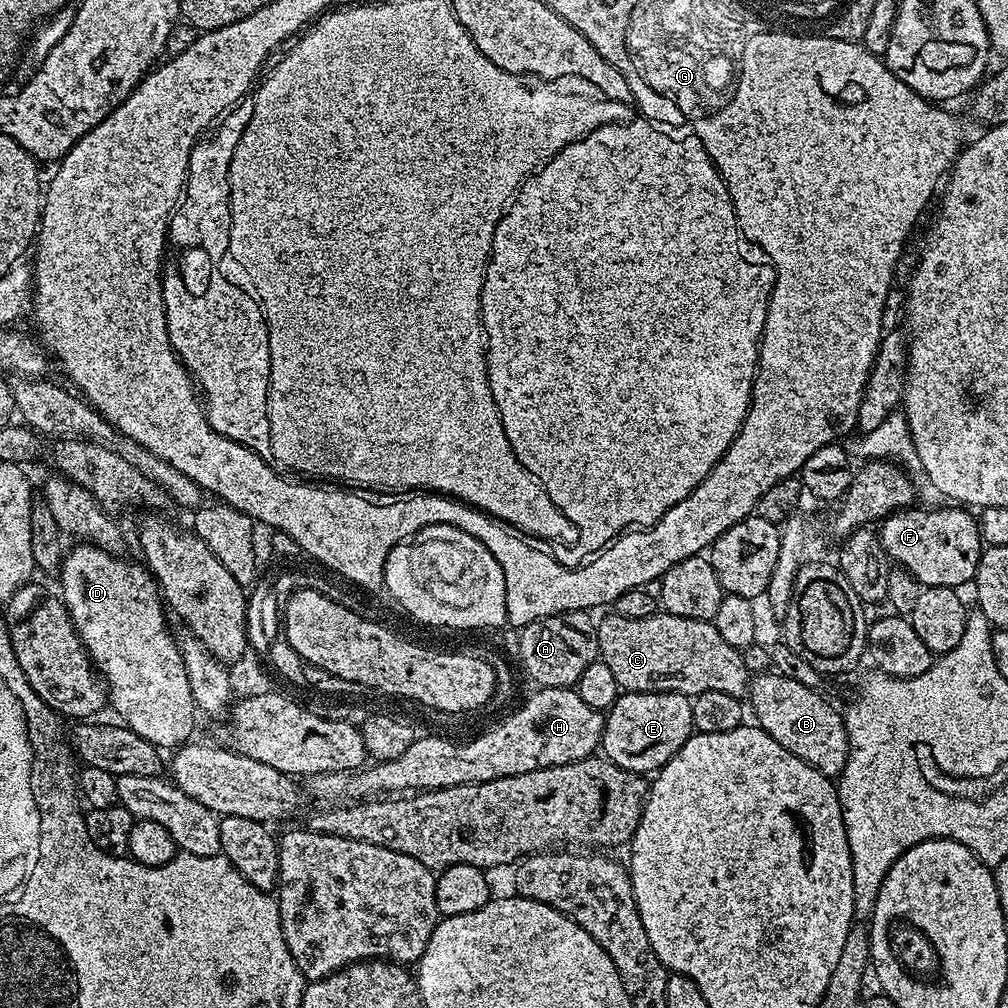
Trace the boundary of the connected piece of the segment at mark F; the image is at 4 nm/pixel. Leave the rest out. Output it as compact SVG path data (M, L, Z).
M960 506L936 508L933 512L923 512L916 507L893 512L891 516L885 516L879 525L878 535L889 561L906 569L926 588L960 590L963 584L971 585L976 579L982 551L977 517Z

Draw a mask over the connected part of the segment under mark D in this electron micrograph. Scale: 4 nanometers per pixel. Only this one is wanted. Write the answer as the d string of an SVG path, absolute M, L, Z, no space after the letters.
M83 542L77 543L76 548L67 549L66 555L63 557L58 573L60 579L59 595L64 601L64 605L68 608L70 618L74 622L76 632L80 636L80 643L84 649L88 651L88 657L96 665L97 673L106 681L106 696L110 701L110 708L117 712L119 719L125 728L134 730L134 734L138 734L142 738L146 738L146 742L155 744L161 750L175 750L193 739L192 731L196 728L196 716L198 717L198 709L194 702L194 694L190 690L190 678L186 678L186 666L182 662L182 654L180 653L180 645L177 637L172 637L172 632L168 629L168 620L164 617L166 613L166 605L160 595L159 587L155 580L152 579L152 573L148 571L143 563L131 564L128 560L123 560L123 555L113 554L102 550L93 544Z

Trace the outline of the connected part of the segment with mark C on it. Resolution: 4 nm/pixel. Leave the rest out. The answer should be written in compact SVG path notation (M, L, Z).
M657 610L650 618L622 618L615 614L607 614L596 624L596 637L598 638L598 650L600 651L600 659L606 662L606 666L610 666L611 672L614 673L614 682L618 682L618 686L624 692L677 692L689 698L709 692L710 690L718 690L722 694L730 694L737 698L744 698L748 695L748 685L750 683L750 674L746 670L746 662L744 661L743 651L734 646L730 646L730 642L726 642L726 638L722 638L722 634L718 634L715 623L710 620L695 620L694 618L682 618L681 616L671 616L670 613L663 610Z

